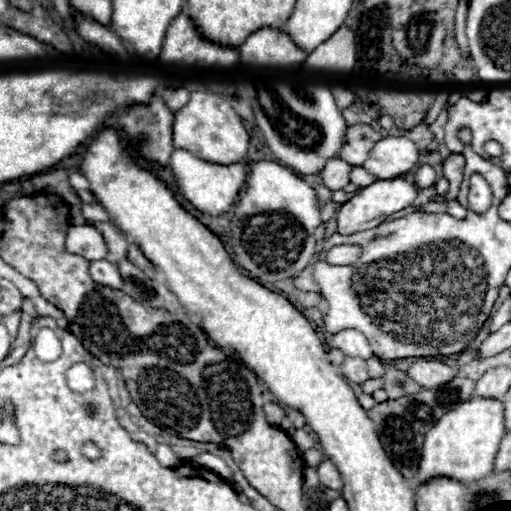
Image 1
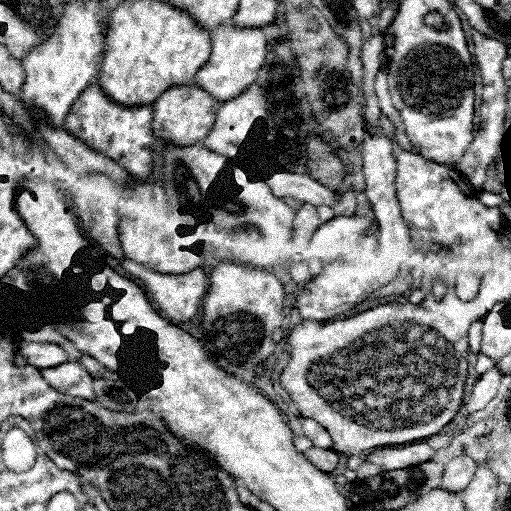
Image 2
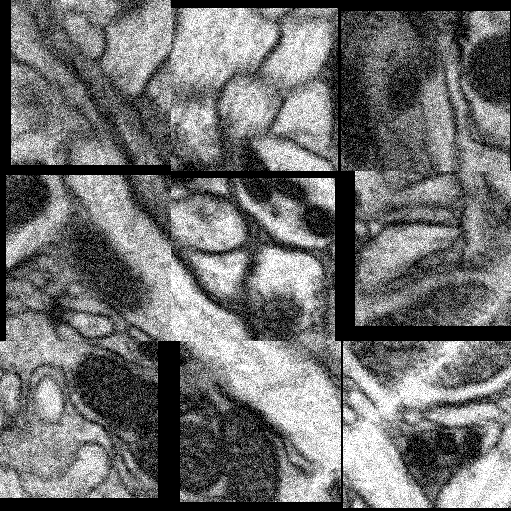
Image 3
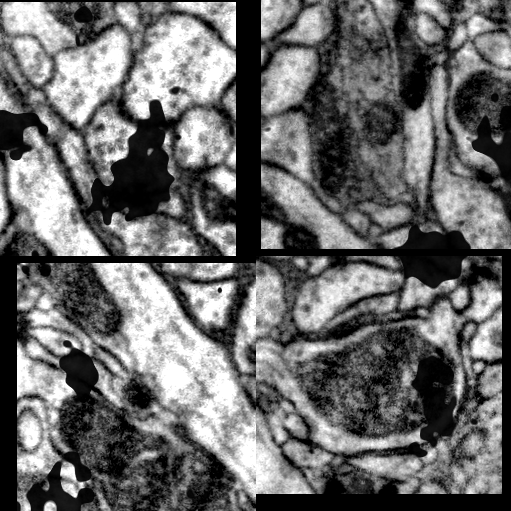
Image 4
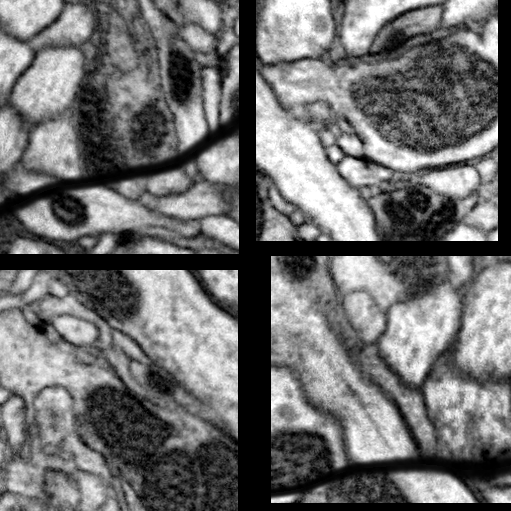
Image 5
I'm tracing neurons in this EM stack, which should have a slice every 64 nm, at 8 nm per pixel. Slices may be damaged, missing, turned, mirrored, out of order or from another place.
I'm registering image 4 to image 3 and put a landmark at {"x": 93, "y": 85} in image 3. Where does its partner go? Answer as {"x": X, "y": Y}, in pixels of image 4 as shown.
{"x": 40, "y": 107}

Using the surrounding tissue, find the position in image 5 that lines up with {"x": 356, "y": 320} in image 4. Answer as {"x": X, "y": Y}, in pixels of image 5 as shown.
{"x": 404, "y": 33}

